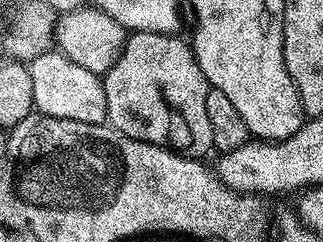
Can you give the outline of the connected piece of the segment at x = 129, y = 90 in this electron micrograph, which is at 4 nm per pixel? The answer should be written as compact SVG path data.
M130 32L127 35L122 52L119 54L114 65L105 75L101 77L104 88L104 95L107 98L107 114L106 119L111 128L114 128L120 134L124 134L133 140L140 142L148 142L155 144L161 148L169 148L171 152L177 152L180 156L188 156L191 158L206 158L209 152L212 152L214 143L212 142L212 126L208 122L208 94L210 93L210 83L204 78L204 74L200 70L200 66L194 57L194 49L189 43L186 44L178 37L178 34L171 34L168 32Z

